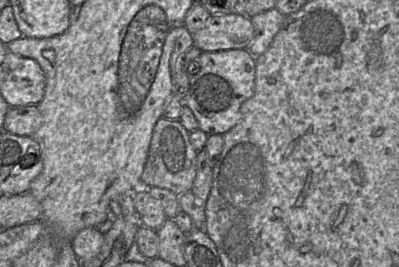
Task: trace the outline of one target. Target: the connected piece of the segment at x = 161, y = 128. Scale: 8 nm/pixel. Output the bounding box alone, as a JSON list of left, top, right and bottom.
[141,117,197,196]

